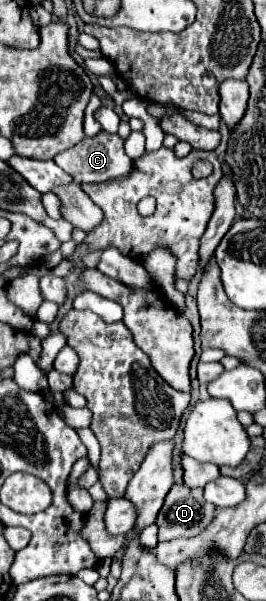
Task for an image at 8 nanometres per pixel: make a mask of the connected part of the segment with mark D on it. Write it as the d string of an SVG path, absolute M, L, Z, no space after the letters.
M173 485L163 509L157 517L159 541L171 541L177 537L195 537L215 517L215 505L207 503L201 489L187 485Z

